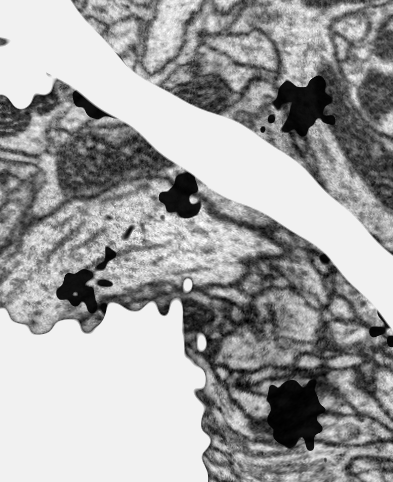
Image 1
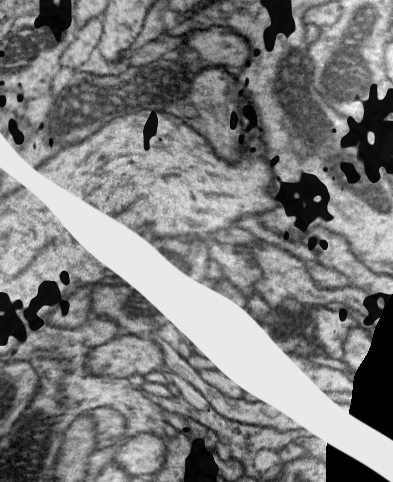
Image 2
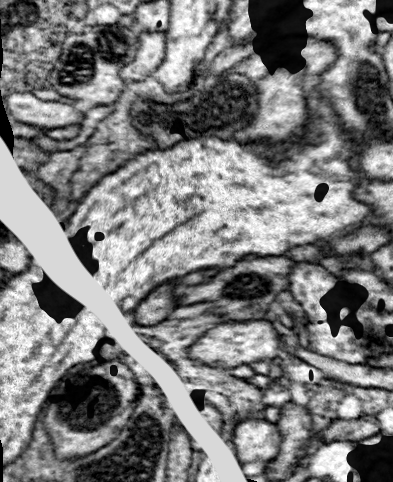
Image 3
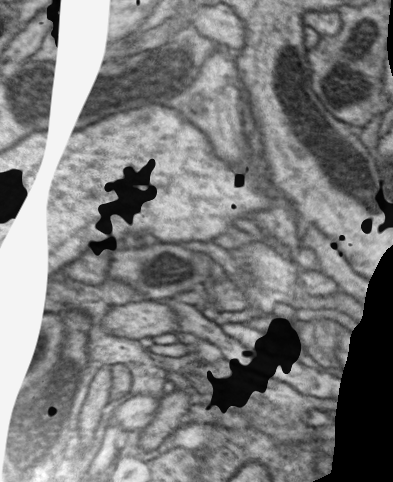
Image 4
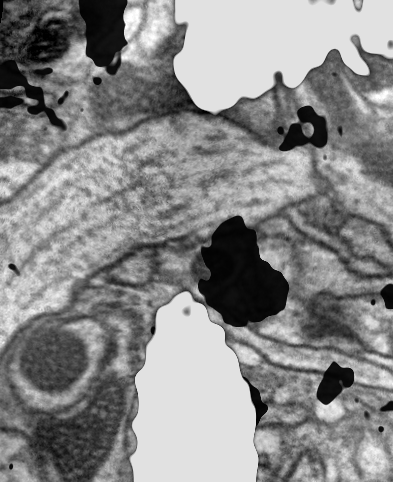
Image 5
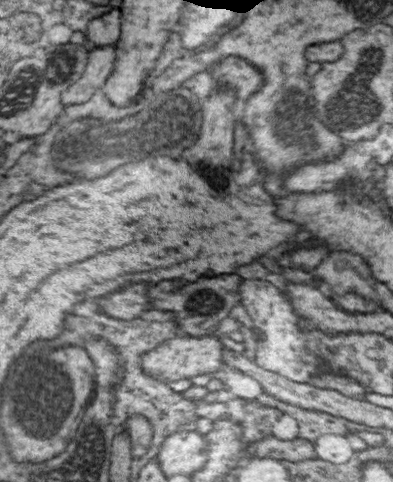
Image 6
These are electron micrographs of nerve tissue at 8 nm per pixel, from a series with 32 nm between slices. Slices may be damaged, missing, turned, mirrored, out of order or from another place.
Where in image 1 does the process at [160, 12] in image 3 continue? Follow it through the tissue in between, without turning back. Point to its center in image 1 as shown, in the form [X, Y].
[119, 39]

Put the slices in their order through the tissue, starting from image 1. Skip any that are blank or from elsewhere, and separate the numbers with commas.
1, 4, 2, 5, 6, 3

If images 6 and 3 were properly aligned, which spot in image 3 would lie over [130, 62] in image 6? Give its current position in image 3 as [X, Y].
[178, 51]

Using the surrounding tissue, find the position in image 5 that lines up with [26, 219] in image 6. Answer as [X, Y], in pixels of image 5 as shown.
[69, 166]

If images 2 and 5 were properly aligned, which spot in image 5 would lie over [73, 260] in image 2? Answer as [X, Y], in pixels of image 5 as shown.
[126, 222]

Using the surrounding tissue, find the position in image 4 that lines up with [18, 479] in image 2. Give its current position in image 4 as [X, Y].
[46, 430]

